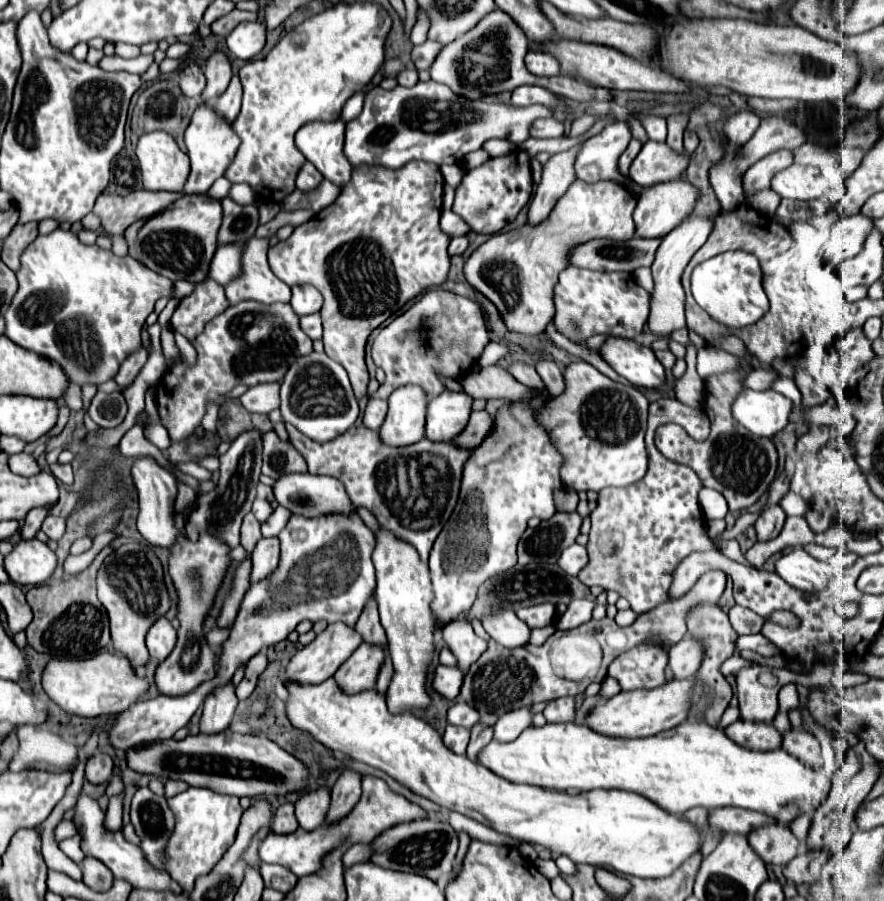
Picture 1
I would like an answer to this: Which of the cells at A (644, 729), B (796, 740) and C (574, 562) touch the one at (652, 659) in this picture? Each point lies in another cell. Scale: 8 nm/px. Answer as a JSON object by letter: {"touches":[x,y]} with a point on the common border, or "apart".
{"A":{"touches":[646,688]},"B":"apart","C":"apart"}

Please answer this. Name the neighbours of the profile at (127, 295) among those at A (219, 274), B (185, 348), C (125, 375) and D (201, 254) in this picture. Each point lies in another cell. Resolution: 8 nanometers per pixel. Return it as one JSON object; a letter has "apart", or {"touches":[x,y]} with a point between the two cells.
{"A":"apart","B":"apart","C":{"touches":[124,359]},"D":{"touches":[149,268]}}

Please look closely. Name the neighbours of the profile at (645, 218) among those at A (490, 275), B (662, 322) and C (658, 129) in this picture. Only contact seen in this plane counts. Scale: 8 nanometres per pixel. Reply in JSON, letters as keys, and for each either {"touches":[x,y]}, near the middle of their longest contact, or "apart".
{"A":{"touches":[632,215]},"B":{"touches":[677,225]},"C":"apart"}

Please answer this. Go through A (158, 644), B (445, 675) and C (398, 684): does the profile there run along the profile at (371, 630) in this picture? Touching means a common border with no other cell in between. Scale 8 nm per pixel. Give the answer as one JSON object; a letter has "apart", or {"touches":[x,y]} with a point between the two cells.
{"A":"apart","B":"apart","C":{"touches":[379,620]}}

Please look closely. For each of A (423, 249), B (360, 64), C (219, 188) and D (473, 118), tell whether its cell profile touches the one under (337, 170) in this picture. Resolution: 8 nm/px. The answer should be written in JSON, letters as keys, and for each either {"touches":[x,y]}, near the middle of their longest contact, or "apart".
{"A":{"touches":[350,178]},"B":{"touches":[304,125]},"C":"apart","D":{"touches":[343,148]}}

